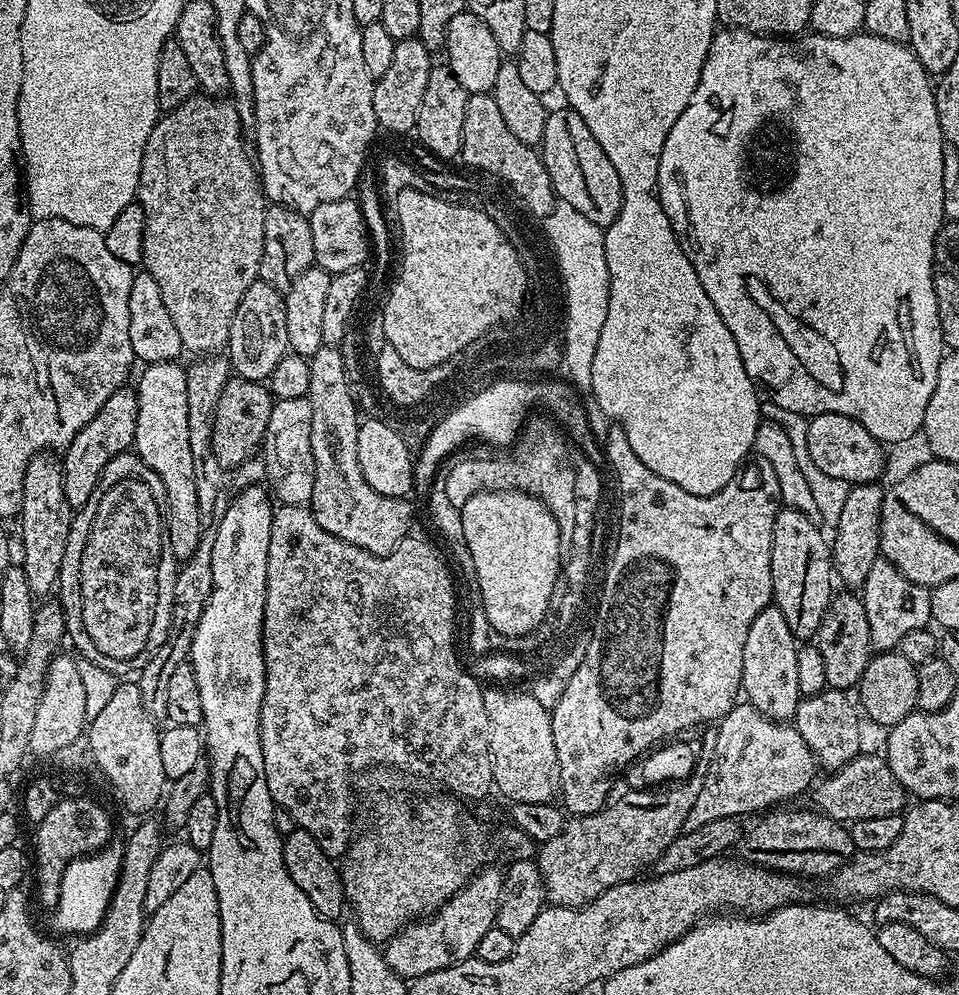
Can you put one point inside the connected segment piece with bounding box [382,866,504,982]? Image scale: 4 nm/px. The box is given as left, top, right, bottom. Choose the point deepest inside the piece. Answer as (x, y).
(447, 937)

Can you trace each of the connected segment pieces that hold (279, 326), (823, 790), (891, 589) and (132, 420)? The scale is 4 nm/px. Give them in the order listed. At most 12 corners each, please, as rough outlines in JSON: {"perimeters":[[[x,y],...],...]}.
{"perimeters":[[[258,278],[230,322],[226,355],[264,382],[289,352],[284,293]],[[883,755],[855,756],[815,785],[831,820],[894,816],[906,790]],[[878,559],[862,589],[876,652],[933,623],[932,594]],[[119,388],[62,452],[64,500],[86,506],[136,443],[138,398]]]}

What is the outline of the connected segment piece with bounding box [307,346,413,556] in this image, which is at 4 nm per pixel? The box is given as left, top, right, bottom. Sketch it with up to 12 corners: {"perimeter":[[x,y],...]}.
{"perimeter":[[345,355],[308,360],[318,526],[388,556],[413,531],[411,499],[358,466]]}

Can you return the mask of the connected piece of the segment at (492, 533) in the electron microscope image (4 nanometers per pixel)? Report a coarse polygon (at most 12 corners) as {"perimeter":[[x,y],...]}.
{"perimeter":[[527,492],[459,508],[494,630],[532,632],[559,576],[559,524]]}

